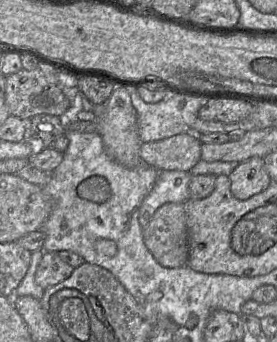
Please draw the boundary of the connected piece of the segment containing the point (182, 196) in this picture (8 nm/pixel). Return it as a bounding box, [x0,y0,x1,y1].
[139,171,190,229]

